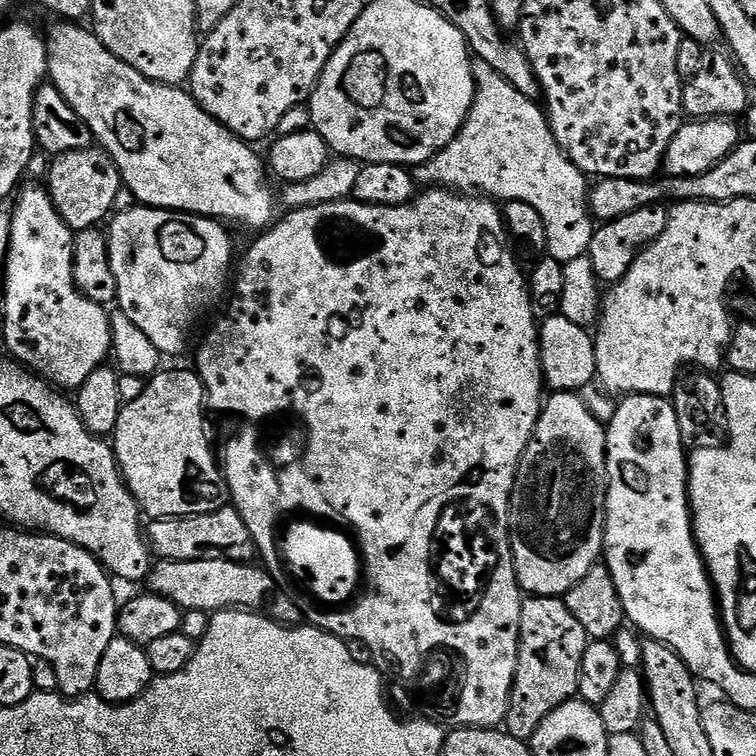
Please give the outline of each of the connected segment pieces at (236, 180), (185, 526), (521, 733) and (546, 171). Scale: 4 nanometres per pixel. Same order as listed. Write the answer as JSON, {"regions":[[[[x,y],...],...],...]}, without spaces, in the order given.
{"regions":[[[[56,22],[49,32],[46,32],[48,42],[48,74],[50,83],[62,94],[62,98],[66,98],[66,102],[70,102],[70,106],[74,106],[74,110],[78,114],[78,118],[82,118],[82,122],[86,122],[86,126],[90,126],[95,143],[103,148],[114,158],[114,162],[120,171],[120,178],[123,187],[129,188],[136,195],[137,201],[141,205],[149,208],[166,208],[173,212],[191,212],[194,216],[210,216],[214,220],[221,222],[229,222],[233,220],[236,224],[245,224],[248,228],[256,228],[255,230],[264,230],[269,227],[277,219],[276,204],[278,208],[278,196],[272,193],[270,185],[264,181],[264,172],[266,176],[266,164],[260,156],[255,152],[253,145],[247,140],[241,140],[228,128],[223,128],[212,116],[207,116],[200,108],[199,102],[193,98],[191,91],[185,90],[180,86],[170,84],[158,84],[156,81],[146,78],[138,70],[134,70],[134,66],[130,66],[126,62],[122,62],[122,58],[118,58],[109,50],[96,36],[95,31],[91,27],[80,28],[76,22]]],[[[231,506],[201,516],[170,516],[156,518],[147,525],[146,540],[160,560],[238,560],[249,559],[256,552],[250,530],[242,522],[242,514]]],[[[528,596],[523,601],[518,666],[502,725],[503,731],[519,740],[531,741],[543,720],[579,693],[582,654],[586,654],[589,642],[586,630],[578,626],[578,618],[570,614],[563,599],[555,596]]],[[[473,59],[472,73],[476,79],[476,97],[470,114],[450,146],[443,148],[433,160],[415,165],[417,185],[447,188],[461,194],[483,194],[496,202],[527,202],[529,206],[534,206],[534,210],[538,210],[538,214],[542,214],[542,222],[546,222],[547,255],[551,259],[565,264],[574,262],[574,258],[588,255],[588,247],[598,235],[597,225],[588,206],[589,177],[578,166],[574,166],[571,158],[558,146],[552,128],[548,125],[545,109],[541,105],[539,108],[535,99],[519,93],[506,77],[484,60]]]]}

